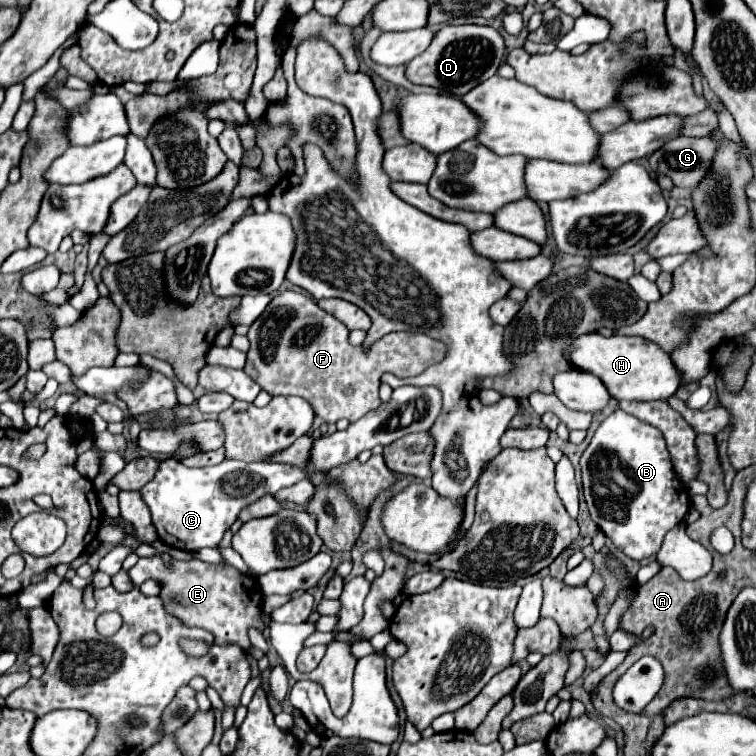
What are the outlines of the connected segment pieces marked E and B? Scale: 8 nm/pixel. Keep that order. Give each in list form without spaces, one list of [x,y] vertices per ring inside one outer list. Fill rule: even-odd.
[[[149,557],[137,561],[127,571],[127,575],[131,577],[133,585],[141,585],[147,579],[159,581],[163,585],[159,597],[163,599],[167,613],[177,615],[187,625],[197,625],[211,631],[215,635],[215,643],[237,643],[247,651],[251,647],[247,629],[257,627],[259,631],[263,631],[263,623],[259,619],[263,593],[259,589],[259,583],[229,565],[221,567],[205,563],[201,559],[191,559],[175,561],[173,569],[165,569],[161,557]]]
[[[621,409],[599,425],[579,465],[591,519],[617,549],[635,561],[655,555],[667,531],[679,525],[689,513],[687,485],[673,471],[661,431]]]

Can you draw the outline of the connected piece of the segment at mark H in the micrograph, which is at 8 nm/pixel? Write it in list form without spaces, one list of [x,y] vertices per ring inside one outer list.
[[[587,333],[569,347],[569,361],[579,369],[597,375],[617,401],[665,401],[673,397],[683,383],[683,375],[673,365],[671,355],[641,337],[603,337],[599,333]]]

